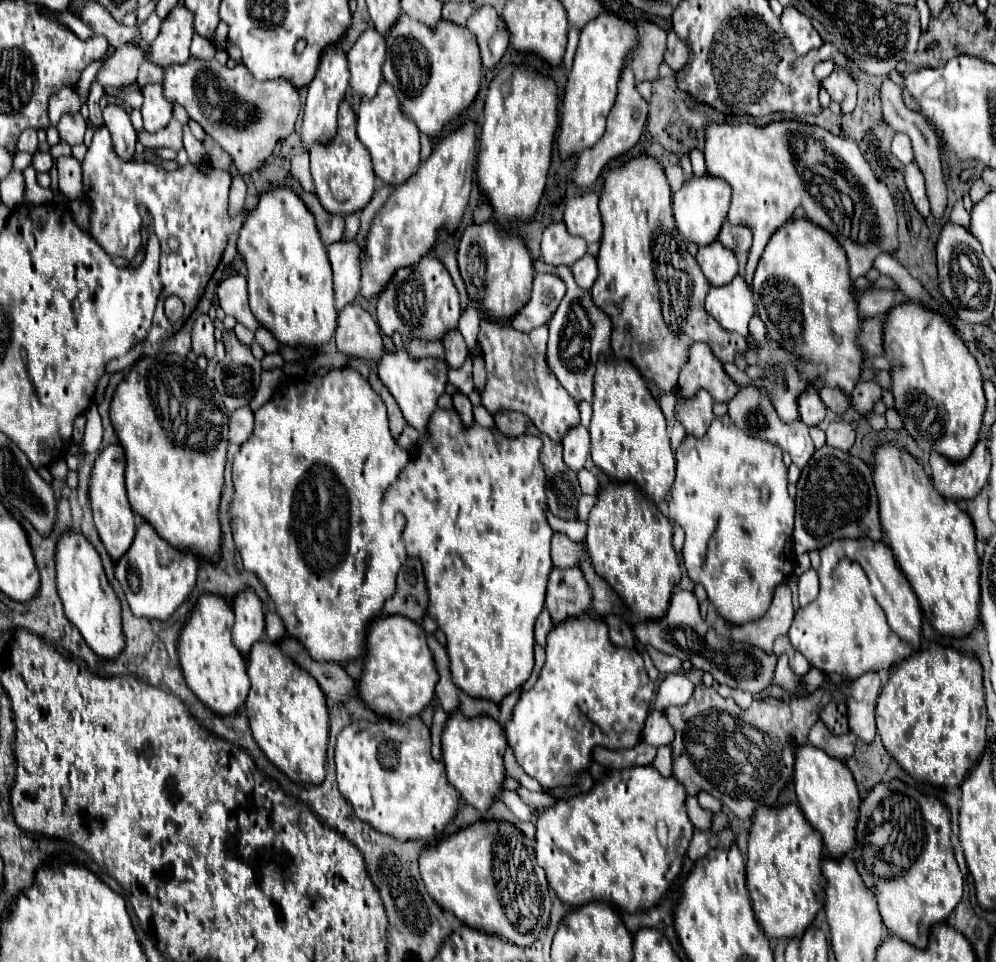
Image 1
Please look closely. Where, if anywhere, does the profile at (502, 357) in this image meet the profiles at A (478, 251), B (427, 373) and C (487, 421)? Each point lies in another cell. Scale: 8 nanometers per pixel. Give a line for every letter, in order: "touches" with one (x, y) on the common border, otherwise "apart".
A: touches (494, 321)
B: apart
C: touches (486, 409)

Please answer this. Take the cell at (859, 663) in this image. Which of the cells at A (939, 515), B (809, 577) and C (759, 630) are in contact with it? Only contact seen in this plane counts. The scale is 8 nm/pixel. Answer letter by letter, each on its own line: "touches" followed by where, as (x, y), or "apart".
A: touches (905, 577)
B: touches (817, 592)
C: touches (790, 623)

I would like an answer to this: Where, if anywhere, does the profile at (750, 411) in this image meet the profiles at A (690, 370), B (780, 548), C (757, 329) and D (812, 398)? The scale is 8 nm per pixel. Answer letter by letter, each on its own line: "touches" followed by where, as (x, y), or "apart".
A: touches (734, 395)
B: touches (752, 435)
C: apart
D: touches (804, 423)

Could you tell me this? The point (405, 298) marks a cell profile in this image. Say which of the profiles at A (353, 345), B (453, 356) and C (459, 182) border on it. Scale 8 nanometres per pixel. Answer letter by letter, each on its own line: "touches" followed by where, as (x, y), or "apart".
A: touches (377, 323)
B: touches (448, 332)
C: touches (397, 272)

